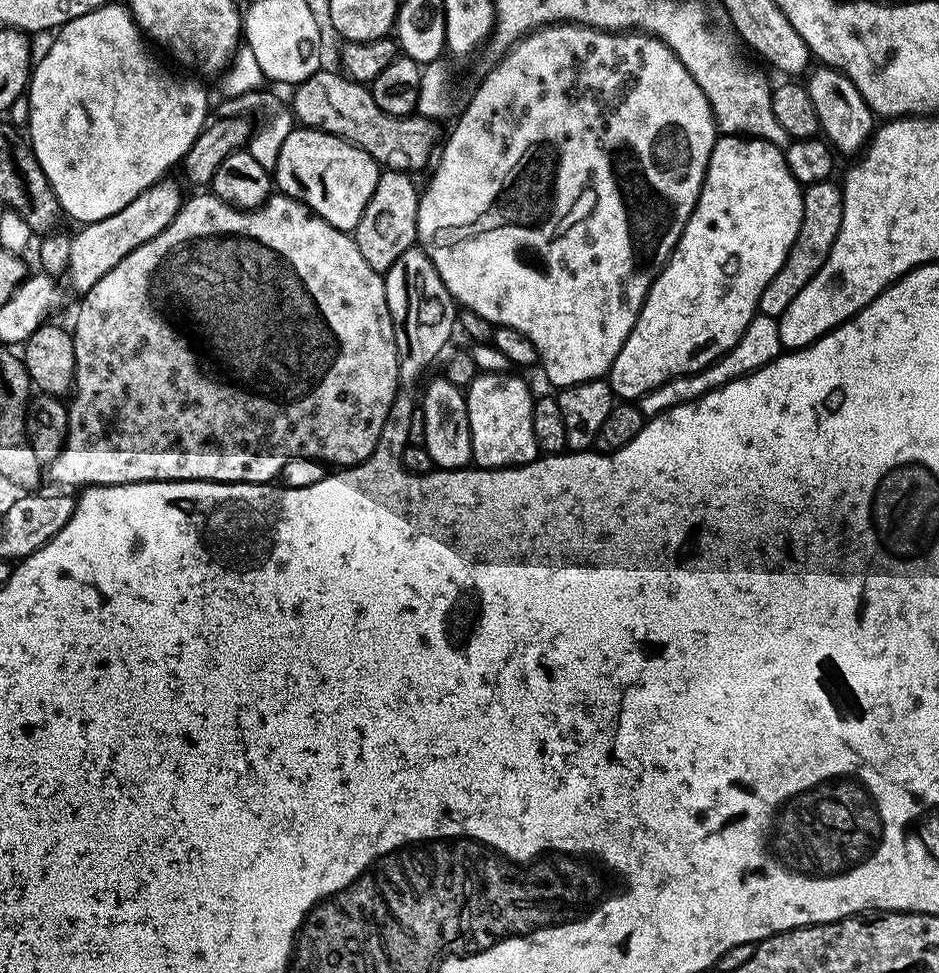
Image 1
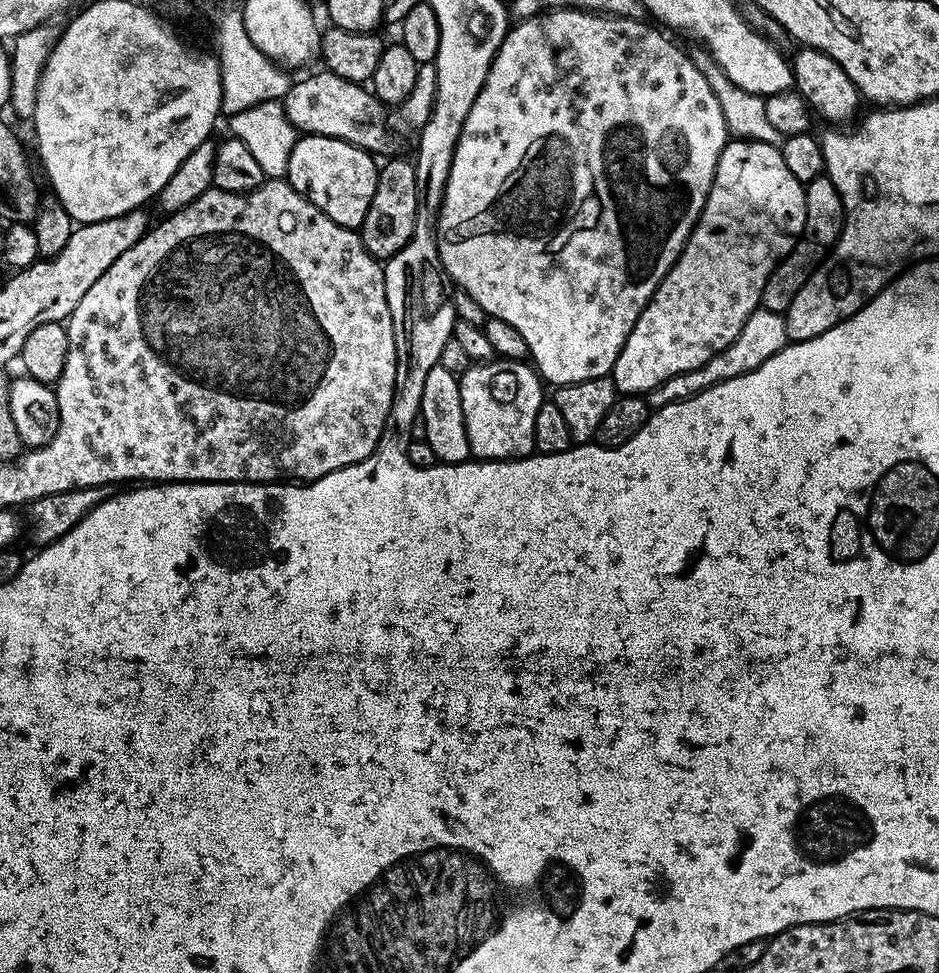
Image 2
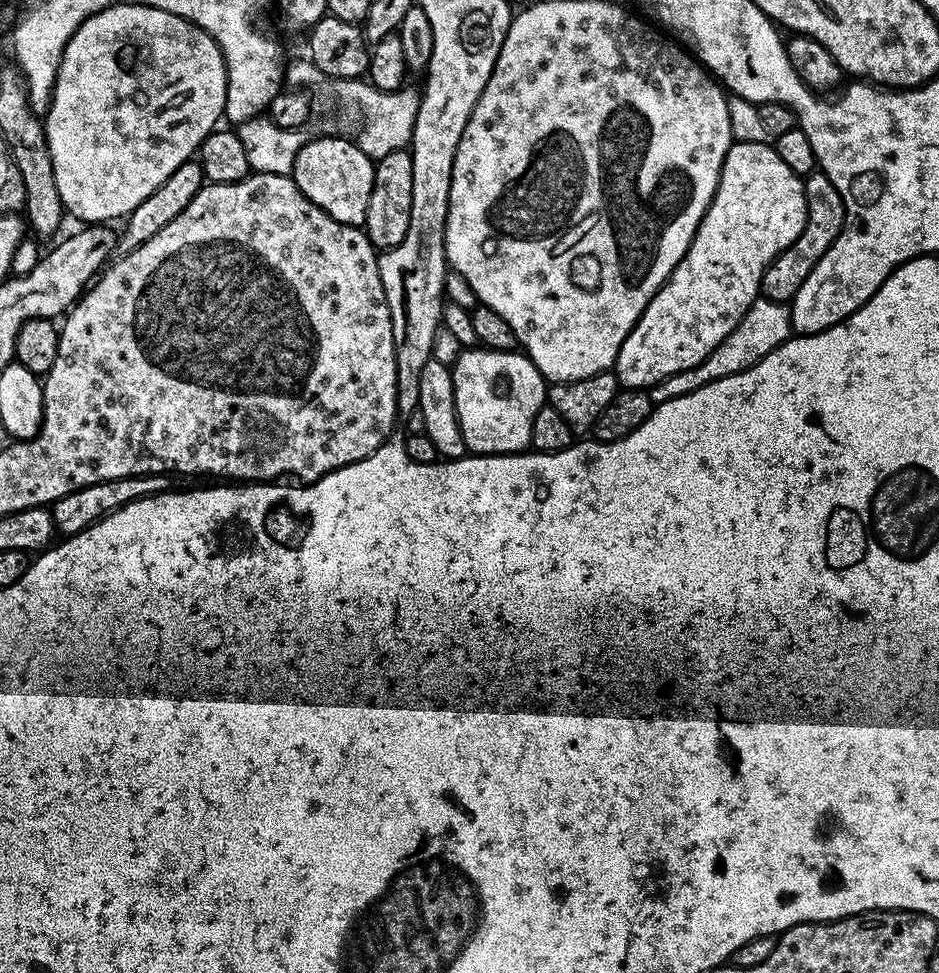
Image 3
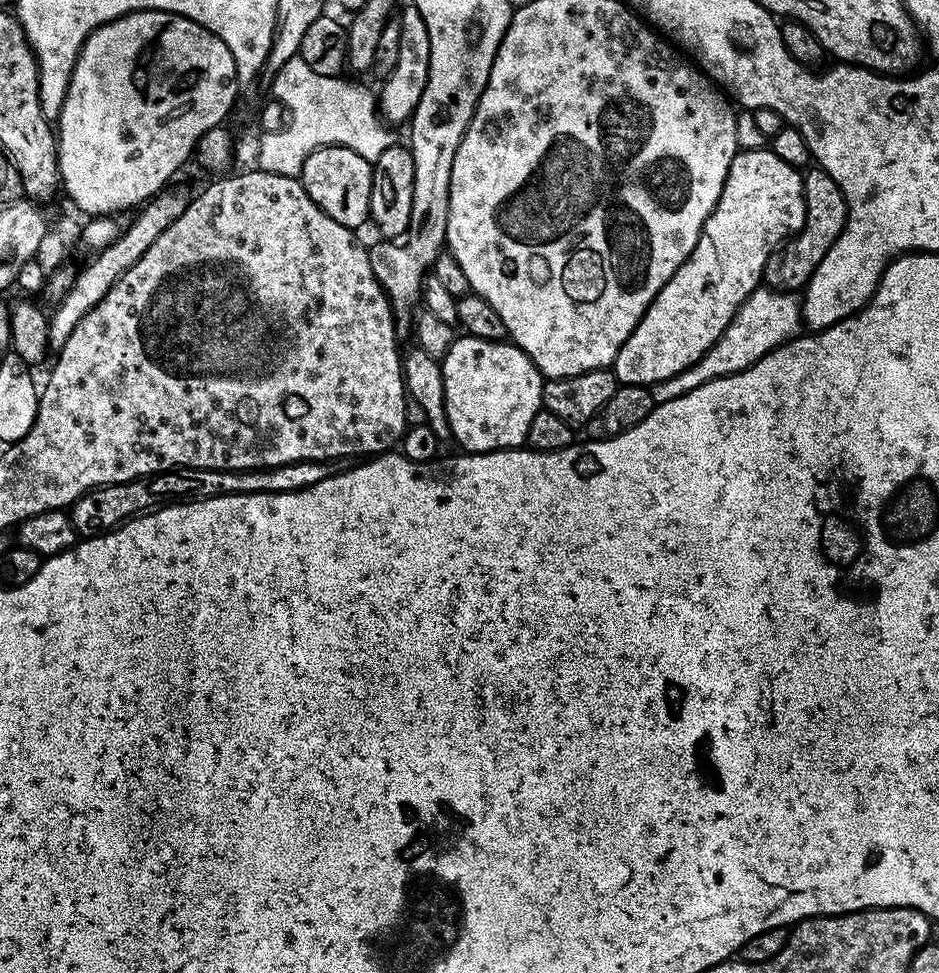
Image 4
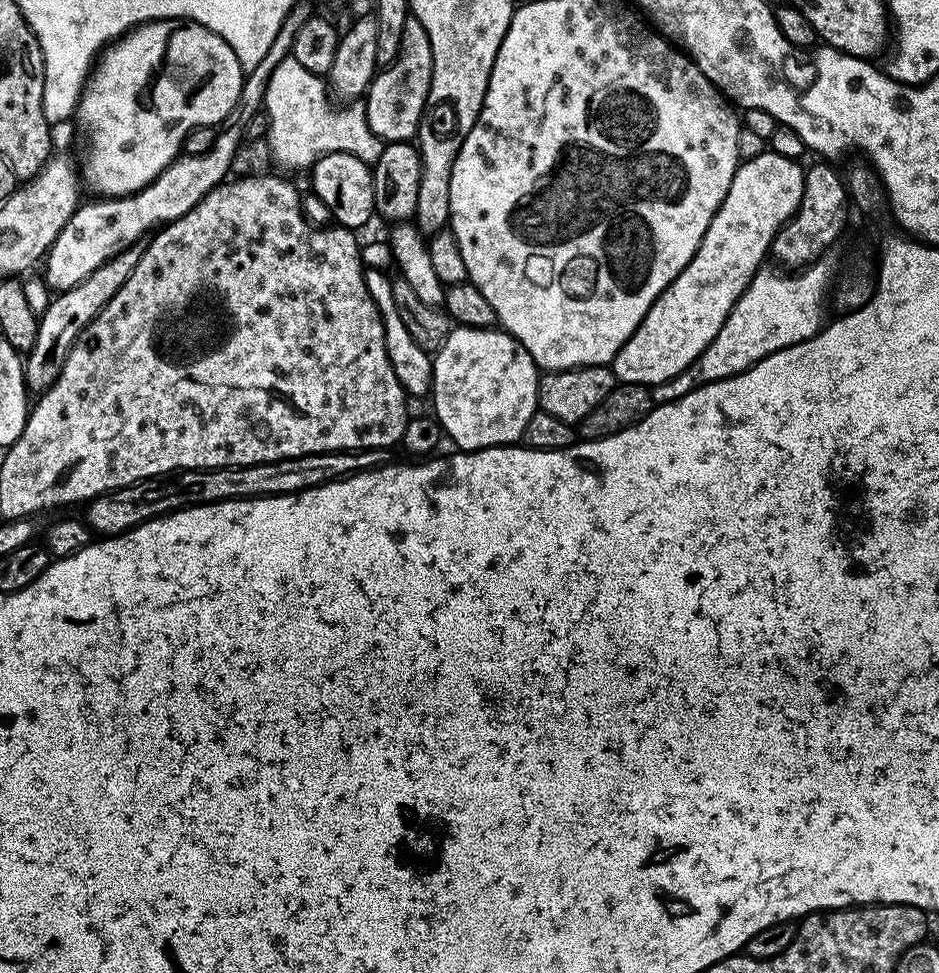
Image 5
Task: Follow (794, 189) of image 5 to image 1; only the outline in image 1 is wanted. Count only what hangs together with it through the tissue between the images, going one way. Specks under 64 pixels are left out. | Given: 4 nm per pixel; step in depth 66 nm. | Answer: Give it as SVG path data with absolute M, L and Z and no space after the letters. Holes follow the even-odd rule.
M721 135L712 147L698 202L608 371L606 379L612 385L613 397L624 402L639 401L662 382L702 370L727 354L758 314L762 290L782 270L794 238L798 238L803 213L802 186L790 174L781 149L765 140Z

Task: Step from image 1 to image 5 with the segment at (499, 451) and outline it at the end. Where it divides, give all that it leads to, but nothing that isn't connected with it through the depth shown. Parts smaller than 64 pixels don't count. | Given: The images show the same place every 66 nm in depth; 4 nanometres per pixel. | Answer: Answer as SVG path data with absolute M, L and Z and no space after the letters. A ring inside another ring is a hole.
M453 327L444 344L432 356L430 408L444 428L445 437L457 444L461 453L484 448L512 446L523 437L526 422L538 410L536 386L538 369L526 349L509 332L495 328Z

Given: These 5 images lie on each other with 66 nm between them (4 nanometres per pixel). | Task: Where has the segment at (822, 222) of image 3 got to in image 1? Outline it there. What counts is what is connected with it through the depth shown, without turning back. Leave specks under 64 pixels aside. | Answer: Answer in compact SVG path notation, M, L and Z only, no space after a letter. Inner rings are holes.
M831 179L817 184L809 184L803 189L804 213L802 226L798 230L798 238L794 238L794 246L778 274L770 278L766 290L762 290L762 298L758 309L759 315L778 318L798 298L798 293L806 287L806 282L822 270L830 250L834 246L834 238L838 238L842 226L842 210L844 209L844 193L839 183L832 184Z

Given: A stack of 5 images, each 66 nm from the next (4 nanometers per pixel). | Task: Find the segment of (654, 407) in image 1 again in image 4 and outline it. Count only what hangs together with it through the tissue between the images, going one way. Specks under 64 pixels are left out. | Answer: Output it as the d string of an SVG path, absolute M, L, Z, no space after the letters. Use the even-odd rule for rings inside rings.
M767 286L757 288L750 294L750 298L746 298L746 302L737 310L730 326L726 326L718 342L714 342L712 349L701 360L674 374L674 378L666 378L651 385L653 405L670 402L706 382L746 370L752 364L757 364L767 352L787 344L793 339L794 334L801 331L800 305L801 301L791 292L776 292Z

